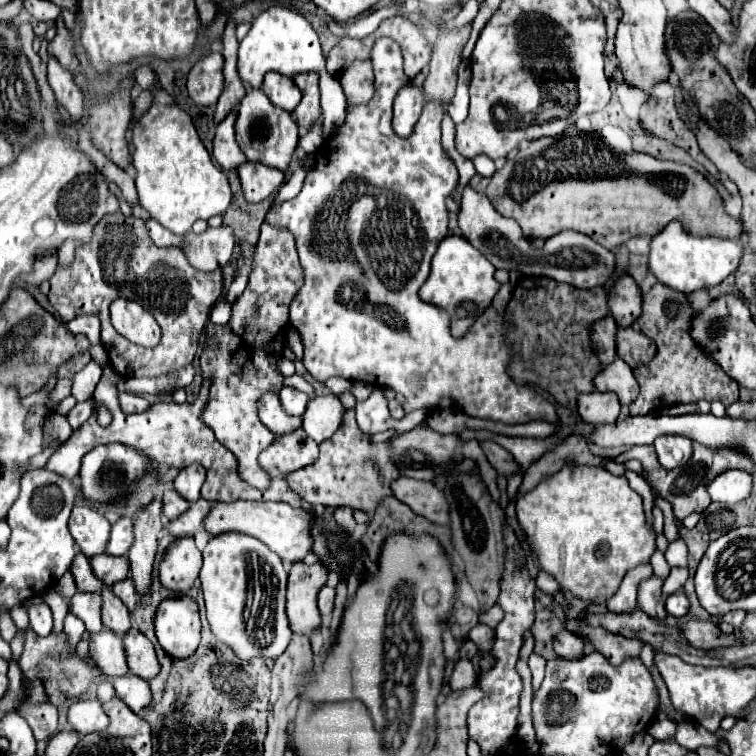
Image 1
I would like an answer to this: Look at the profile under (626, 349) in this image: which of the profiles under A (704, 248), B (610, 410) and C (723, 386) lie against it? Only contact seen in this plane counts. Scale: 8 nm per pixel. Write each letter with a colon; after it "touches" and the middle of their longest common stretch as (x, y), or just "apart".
A: apart
B: apart
C: touches (653, 341)

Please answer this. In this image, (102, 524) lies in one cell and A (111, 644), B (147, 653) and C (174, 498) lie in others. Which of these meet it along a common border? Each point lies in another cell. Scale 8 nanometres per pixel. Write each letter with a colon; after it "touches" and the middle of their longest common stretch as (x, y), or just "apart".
A: apart
B: apart
C: apart

